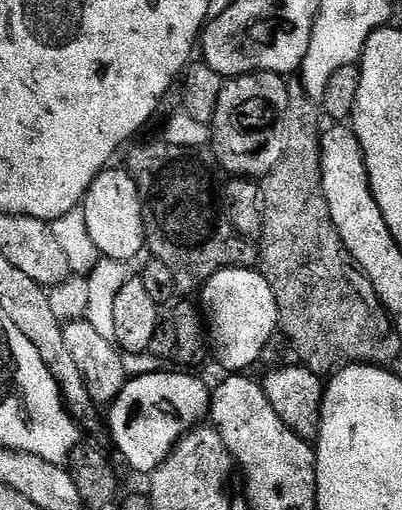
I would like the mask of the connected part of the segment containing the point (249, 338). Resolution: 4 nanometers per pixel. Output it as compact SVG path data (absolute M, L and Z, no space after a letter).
M255 268L221 270L201 288L201 306L208 311L208 335L212 351L228 373L242 373L262 358L264 345L279 328L278 305L266 276Z

